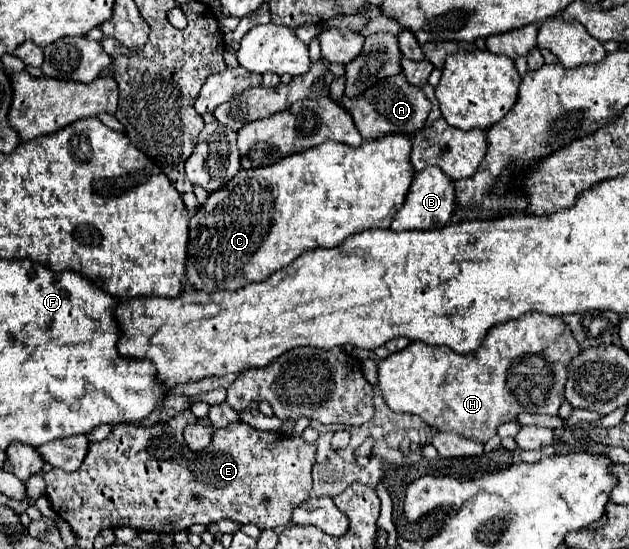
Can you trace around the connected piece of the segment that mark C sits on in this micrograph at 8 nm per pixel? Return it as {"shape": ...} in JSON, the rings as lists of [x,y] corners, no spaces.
{"shape":[[[386,134],[382,140],[362,142],[358,148],[330,140],[292,154],[272,166],[240,170],[222,190],[212,192],[206,204],[198,208],[196,216],[190,218],[186,262],[190,284],[204,292],[238,290],[248,282],[264,282],[268,276],[294,262],[302,252],[334,248],[346,238],[370,228],[390,228],[414,180],[414,172],[410,170],[410,138],[408,134]]]}

